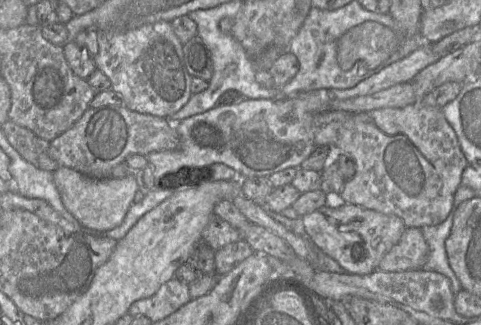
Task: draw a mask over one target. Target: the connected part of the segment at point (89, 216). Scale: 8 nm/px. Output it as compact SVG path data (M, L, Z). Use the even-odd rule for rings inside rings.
M60 166L53 172L53 178L65 208L82 226L100 232L111 230L122 223L139 190L134 175L97 180L72 168Z

